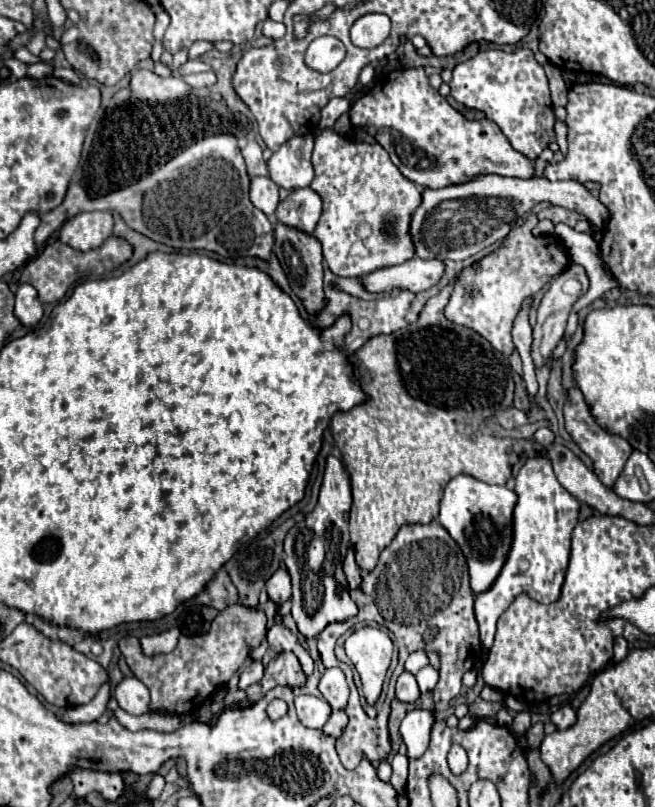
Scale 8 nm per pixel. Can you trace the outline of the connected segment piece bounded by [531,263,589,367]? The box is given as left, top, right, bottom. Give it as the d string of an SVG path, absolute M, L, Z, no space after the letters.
M571 263L565 273L555 277L547 289L547 293L541 299L539 311L537 311L537 325L533 329L533 361L535 367L541 367L543 363L549 361L549 355L553 347L557 347L559 339L565 333L567 317L571 313L573 303L577 301L579 295L569 295L563 291L563 283L567 279L577 279L581 283L581 293L587 293L589 289L589 277L585 269L577 263Z

